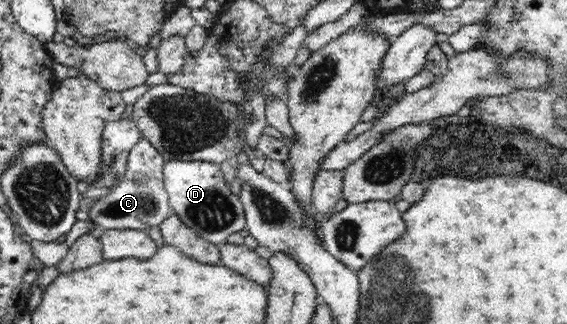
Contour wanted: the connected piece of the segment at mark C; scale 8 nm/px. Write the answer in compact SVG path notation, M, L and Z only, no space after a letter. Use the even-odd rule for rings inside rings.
M140 138L131 149L126 163L126 173L109 193L100 197L88 212L89 219L96 224L96 229L89 233L97 235L107 229L135 229L148 231L150 227L162 225L172 213L166 188L163 187L162 167L165 159L158 153L156 146L148 138Z

